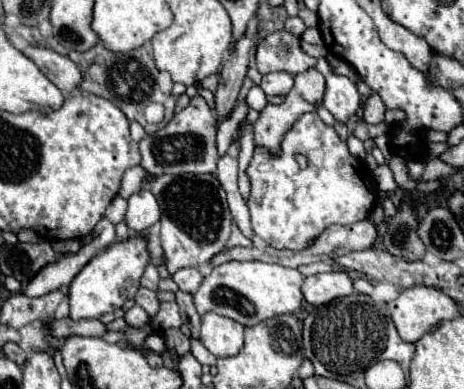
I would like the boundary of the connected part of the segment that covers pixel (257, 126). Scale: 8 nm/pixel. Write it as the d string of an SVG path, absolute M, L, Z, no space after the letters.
M314 67L308 69L306 73L300 73L294 77L294 87L292 91L286 95L284 103L280 105L266 105L264 111L260 113L258 121L254 123L254 135L256 135L256 145L262 145L262 147L268 147L272 153L278 153L280 149L280 141L284 137L284 133L294 125L294 121L302 115L302 113L308 113L308 111L316 111L320 105L324 96L324 77L322 73L318 73Z

